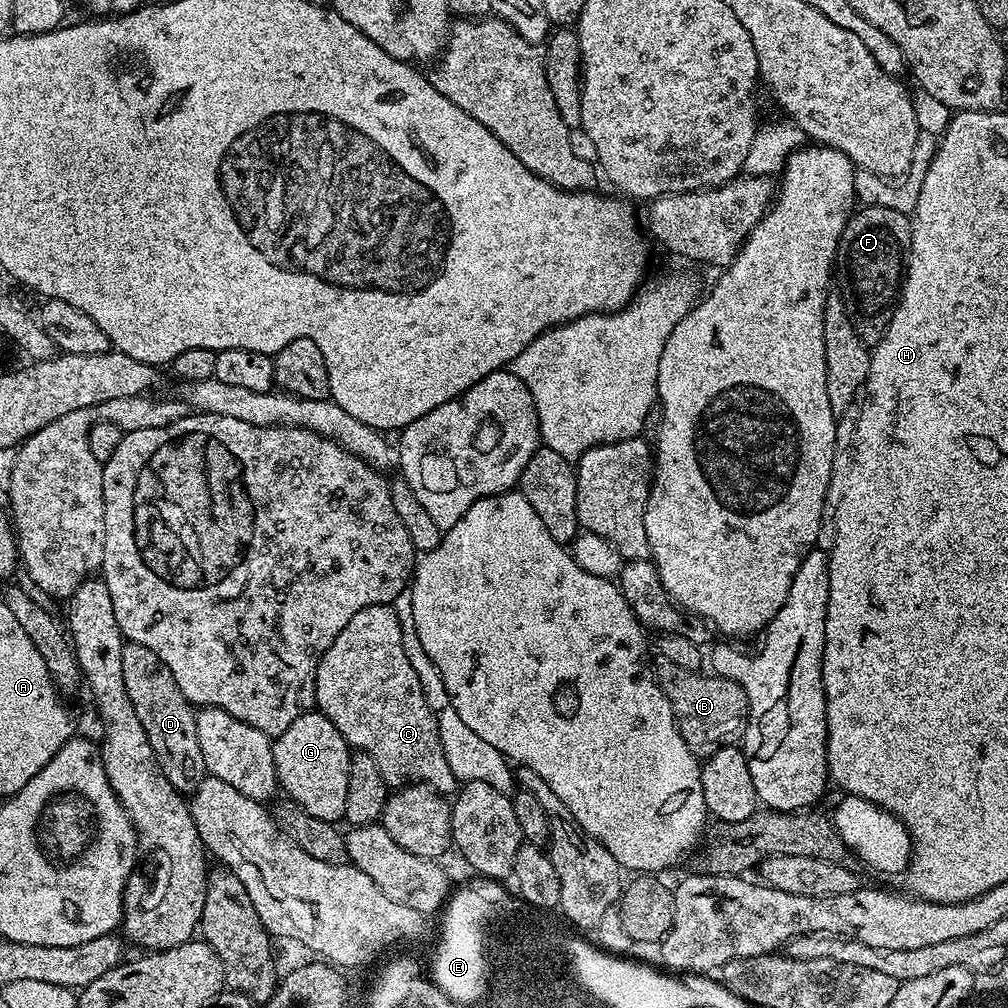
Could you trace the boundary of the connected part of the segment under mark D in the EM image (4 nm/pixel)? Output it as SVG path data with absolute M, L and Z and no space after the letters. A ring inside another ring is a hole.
M125 643L122 650L122 682L130 702L134 706L134 714L138 714L138 722L142 722L142 730L146 730L146 738L162 766L162 774L170 778L170 786L174 786L179 792L191 794L198 790L198 786L204 780L206 769L202 758L202 746L198 746L198 726L196 725L197 709L178 690L178 682L174 682L174 674L154 650L146 650L146 646Z

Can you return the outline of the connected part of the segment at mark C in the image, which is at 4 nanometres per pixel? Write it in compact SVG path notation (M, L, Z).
M393 605L366 606L366 610L358 610L358 614L354 614L354 618L350 618L350 622L346 622L346 626L342 626L342 634L338 634L338 638L334 638L334 642L330 642L326 654L322 654L322 658L318 662L315 707L326 718L330 718L330 722L334 722L338 734L342 734L344 741L355 751L370 754L370 758L374 758L374 762L378 762L378 770L382 770L382 778L388 783L389 789L399 790L410 784L427 784L429 788L433 788L441 794L452 794L457 791L456 775L450 770L450 762L446 762L446 754L442 750L442 738L438 730L436 714L426 702L422 682L418 682L418 674L414 674L414 666L410 666L410 658L406 658L406 650L402 646L402 626L398 622L398 614Z

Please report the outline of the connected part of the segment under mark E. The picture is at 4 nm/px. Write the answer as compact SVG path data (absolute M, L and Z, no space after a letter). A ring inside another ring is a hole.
M481 876L470 878L472 879L449 893L439 913L438 942L430 972L431 980L450 999L467 1006L485 997L490 984L490 962L486 942L490 926L508 917L520 907L519 901L501 881Z

